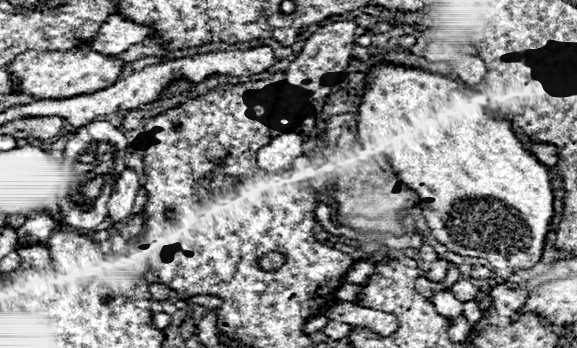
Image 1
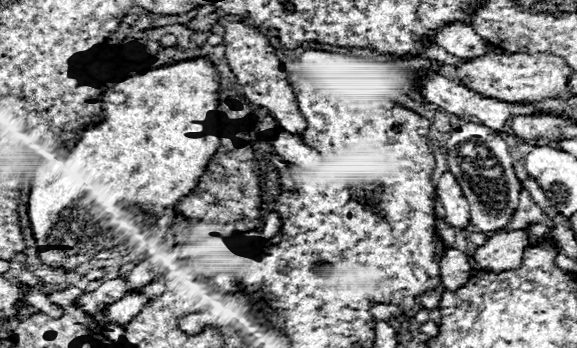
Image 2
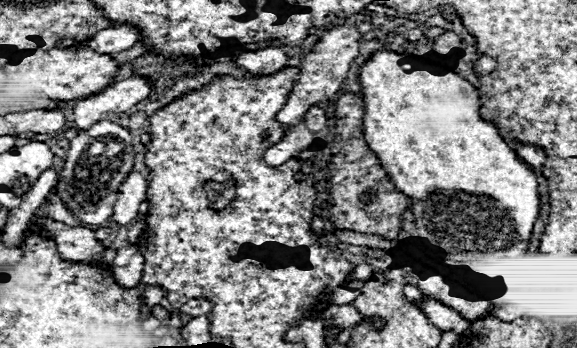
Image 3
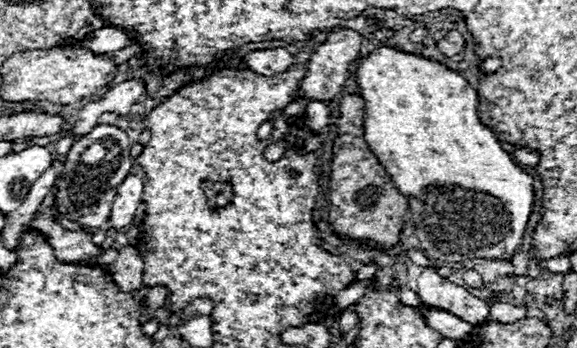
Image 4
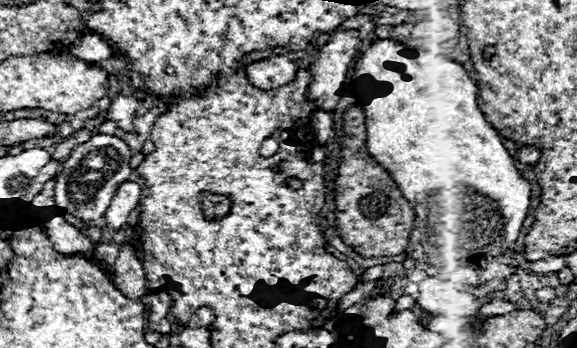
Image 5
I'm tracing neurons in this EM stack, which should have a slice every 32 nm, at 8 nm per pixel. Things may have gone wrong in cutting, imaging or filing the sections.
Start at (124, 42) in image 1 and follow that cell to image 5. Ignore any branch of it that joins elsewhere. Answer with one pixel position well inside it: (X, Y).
(92, 49)

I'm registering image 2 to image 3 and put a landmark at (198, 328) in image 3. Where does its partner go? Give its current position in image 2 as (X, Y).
(385, 334)

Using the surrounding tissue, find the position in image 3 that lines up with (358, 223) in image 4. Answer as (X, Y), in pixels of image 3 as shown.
(359, 221)

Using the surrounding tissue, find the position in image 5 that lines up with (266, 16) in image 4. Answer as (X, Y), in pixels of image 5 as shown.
(262, 23)

